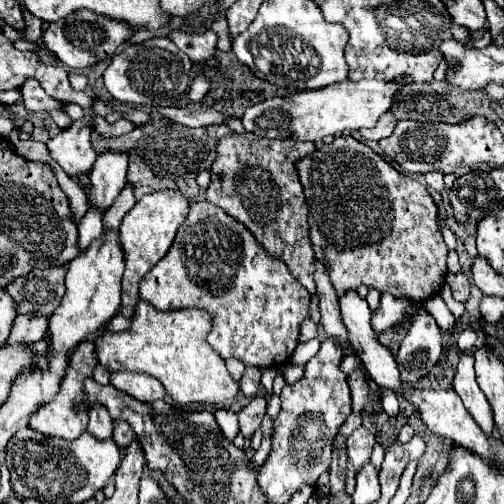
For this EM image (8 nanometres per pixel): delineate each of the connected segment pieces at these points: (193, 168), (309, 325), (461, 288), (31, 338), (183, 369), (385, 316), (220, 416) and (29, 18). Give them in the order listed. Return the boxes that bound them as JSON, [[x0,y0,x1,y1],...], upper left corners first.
[[92,119,232,199],[300,319,316,343],[446,273,472,303],[8,313,48,345],[96,301,240,403],[372,293,420,335],[216,409,238,439],[24,9,42,41]]

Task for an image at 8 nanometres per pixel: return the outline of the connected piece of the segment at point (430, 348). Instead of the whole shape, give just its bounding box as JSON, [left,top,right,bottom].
[396,309,442,383]

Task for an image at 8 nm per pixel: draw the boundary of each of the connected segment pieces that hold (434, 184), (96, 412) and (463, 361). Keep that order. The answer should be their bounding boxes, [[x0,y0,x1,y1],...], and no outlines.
[[424,171,444,191],[88,403,112,439],[452,351,494,435]]

